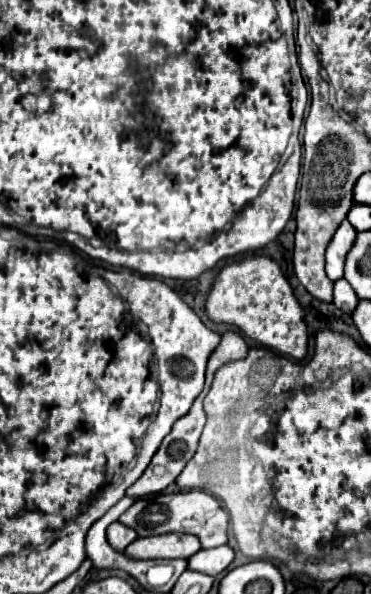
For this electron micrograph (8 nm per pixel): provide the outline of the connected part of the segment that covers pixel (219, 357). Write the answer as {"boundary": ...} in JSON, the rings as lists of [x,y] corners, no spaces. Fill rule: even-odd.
{"boundary":[[[224,332],[220,338],[220,344],[216,346],[216,350],[212,350],[212,354],[208,356],[208,364],[206,364],[206,382],[204,382],[204,390],[210,388],[212,376],[214,372],[230,360],[236,358],[244,358],[244,354],[248,352],[248,346],[244,342],[244,338],[236,332]]]}

